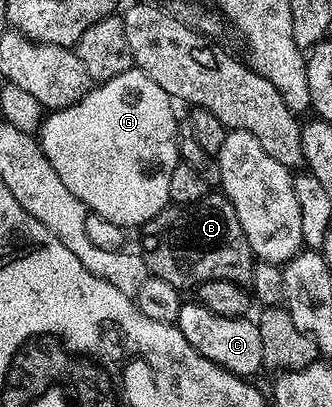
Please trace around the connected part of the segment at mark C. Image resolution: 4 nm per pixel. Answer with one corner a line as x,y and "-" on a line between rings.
186,302
182,305
176,327
196,351
224,370
243,378
253,377
253,372
263,371
260,330
253,319
240,316
224,318
220,314
212,314
212,310
208,310
203,304

